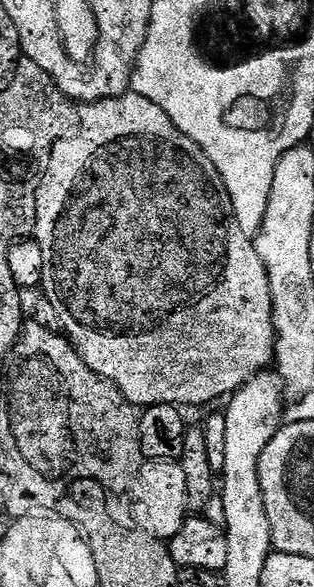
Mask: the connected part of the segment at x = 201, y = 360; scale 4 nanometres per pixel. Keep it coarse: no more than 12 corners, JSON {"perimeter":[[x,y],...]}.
{"perimeter":[[84,104],[37,190],[39,287],[138,409],[274,362],[211,157]]}

